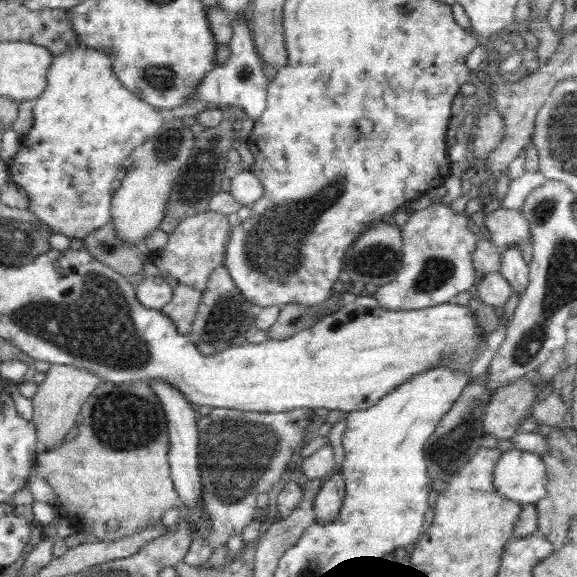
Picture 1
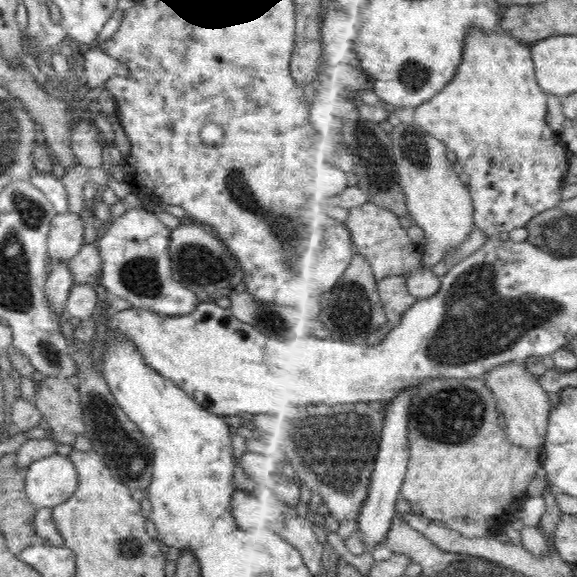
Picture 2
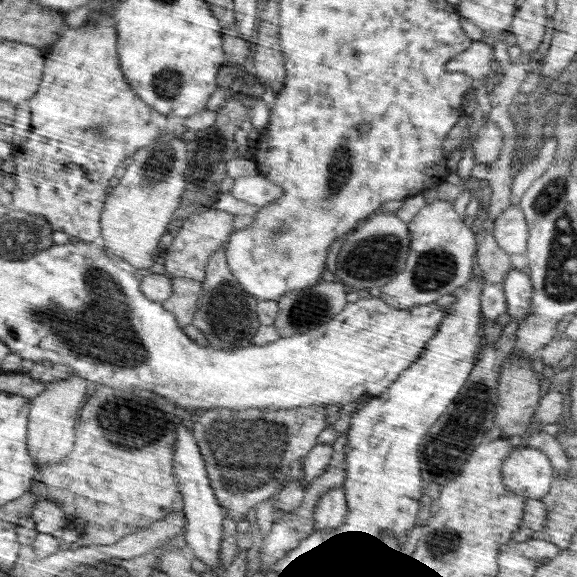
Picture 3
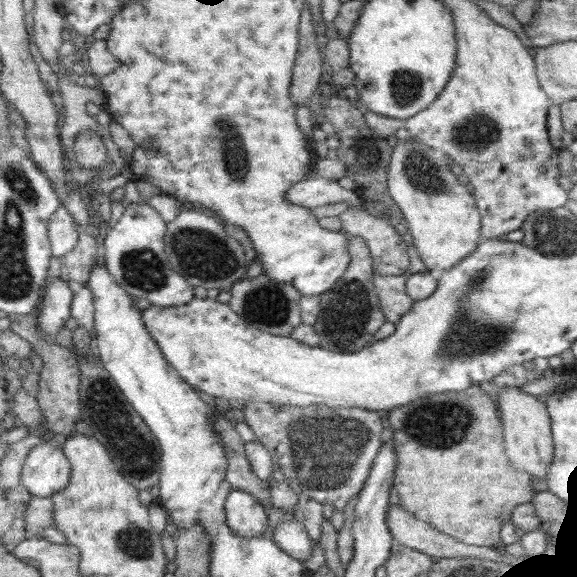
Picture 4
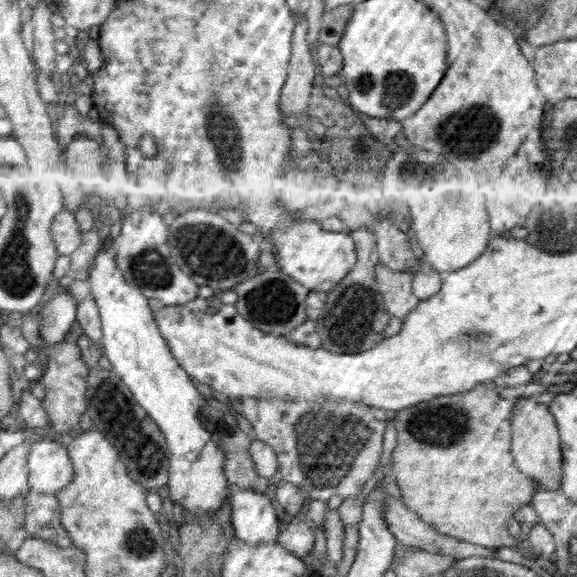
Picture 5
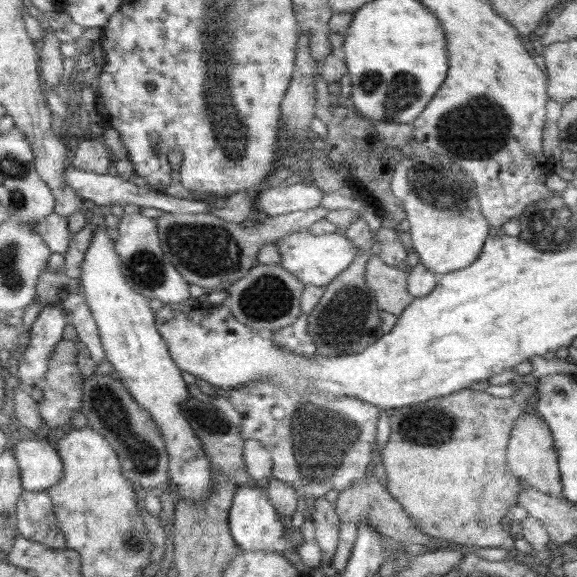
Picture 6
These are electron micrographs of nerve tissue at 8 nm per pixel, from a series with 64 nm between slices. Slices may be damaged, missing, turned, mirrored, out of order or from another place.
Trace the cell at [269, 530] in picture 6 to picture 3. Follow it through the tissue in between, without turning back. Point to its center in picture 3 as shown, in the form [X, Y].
[328, 513]

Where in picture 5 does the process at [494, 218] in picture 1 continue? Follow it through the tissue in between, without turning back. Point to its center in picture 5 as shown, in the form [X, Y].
[66, 230]

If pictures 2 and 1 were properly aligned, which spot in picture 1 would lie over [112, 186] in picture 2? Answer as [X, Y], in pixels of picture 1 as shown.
[463, 180]

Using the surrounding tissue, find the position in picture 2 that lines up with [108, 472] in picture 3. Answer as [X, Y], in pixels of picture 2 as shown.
[469, 466]

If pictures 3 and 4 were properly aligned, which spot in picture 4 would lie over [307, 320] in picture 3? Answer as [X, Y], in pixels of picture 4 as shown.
[269, 320]

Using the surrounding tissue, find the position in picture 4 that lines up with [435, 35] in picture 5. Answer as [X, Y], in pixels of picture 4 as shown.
[441, 35]

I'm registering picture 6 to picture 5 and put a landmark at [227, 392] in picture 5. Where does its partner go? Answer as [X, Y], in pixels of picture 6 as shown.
[221, 392]

